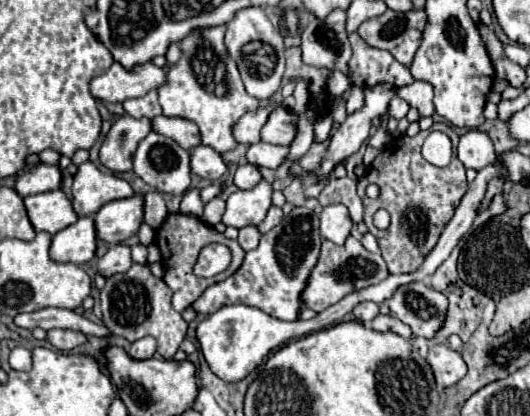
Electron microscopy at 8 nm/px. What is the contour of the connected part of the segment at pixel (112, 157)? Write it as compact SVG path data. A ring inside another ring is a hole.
M126 113L120 115L112 123L112 127L100 147L100 163L116 173L130 171L132 155L134 155L138 143L150 133L150 129L152 129L150 119L134 119Z

